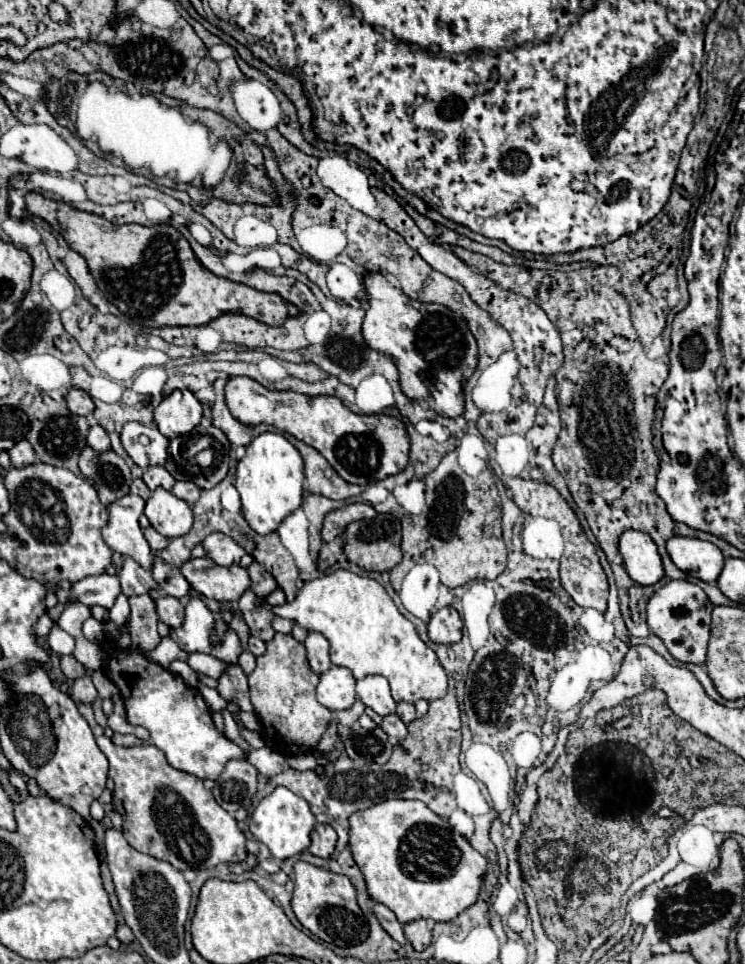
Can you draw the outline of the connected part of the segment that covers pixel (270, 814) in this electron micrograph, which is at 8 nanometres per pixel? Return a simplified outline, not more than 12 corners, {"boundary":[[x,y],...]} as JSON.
{"boundary":[[285,787],[263,797],[249,831],[277,861],[303,853],[317,821]]}

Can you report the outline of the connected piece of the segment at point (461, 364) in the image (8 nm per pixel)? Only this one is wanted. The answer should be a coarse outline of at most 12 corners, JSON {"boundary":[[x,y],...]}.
{"boundary":[[365,273],[367,345],[403,395],[459,417],[477,341],[443,305]]}

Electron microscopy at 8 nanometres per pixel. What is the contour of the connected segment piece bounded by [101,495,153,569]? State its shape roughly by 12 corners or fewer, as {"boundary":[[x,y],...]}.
{"boundary":[[125,495],[109,505],[101,533],[113,551],[151,569],[139,527],[145,501]]}

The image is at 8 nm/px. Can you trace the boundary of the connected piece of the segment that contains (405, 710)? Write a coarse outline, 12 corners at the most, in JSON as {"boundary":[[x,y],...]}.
{"boundary":[[397,703],[397,715],[411,723],[415,707],[411,703]]}

